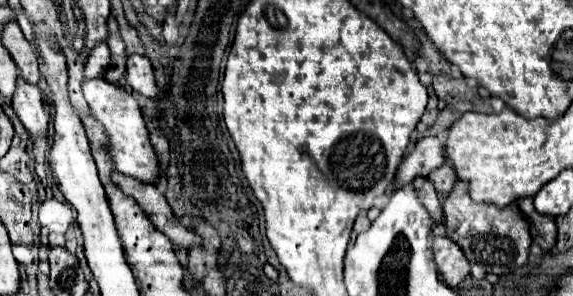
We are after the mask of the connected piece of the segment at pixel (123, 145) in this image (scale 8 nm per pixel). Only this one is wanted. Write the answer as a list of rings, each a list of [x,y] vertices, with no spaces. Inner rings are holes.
[[[97,44],[97,48],[93,48],[93,52],[85,64],[85,78],[87,80],[83,82],[83,94],[85,94],[85,100],[91,108],[91,114],[109,132],[109,142],[111,142],[109,154],[113,156],[115,168],[121,174],[131,176],[143,184],[157,184],[163,174],[161,174],[161,168],[157,162],[155,148],[149,140],[149,132],[147,132],[143,116],[141,116],[141,108],[129,92],[103,80],[103,74],[107,68],[109,68],[109,48],[107,48],[107,44]],[[91,78],[97,78],[97,80],[91,80]]]

